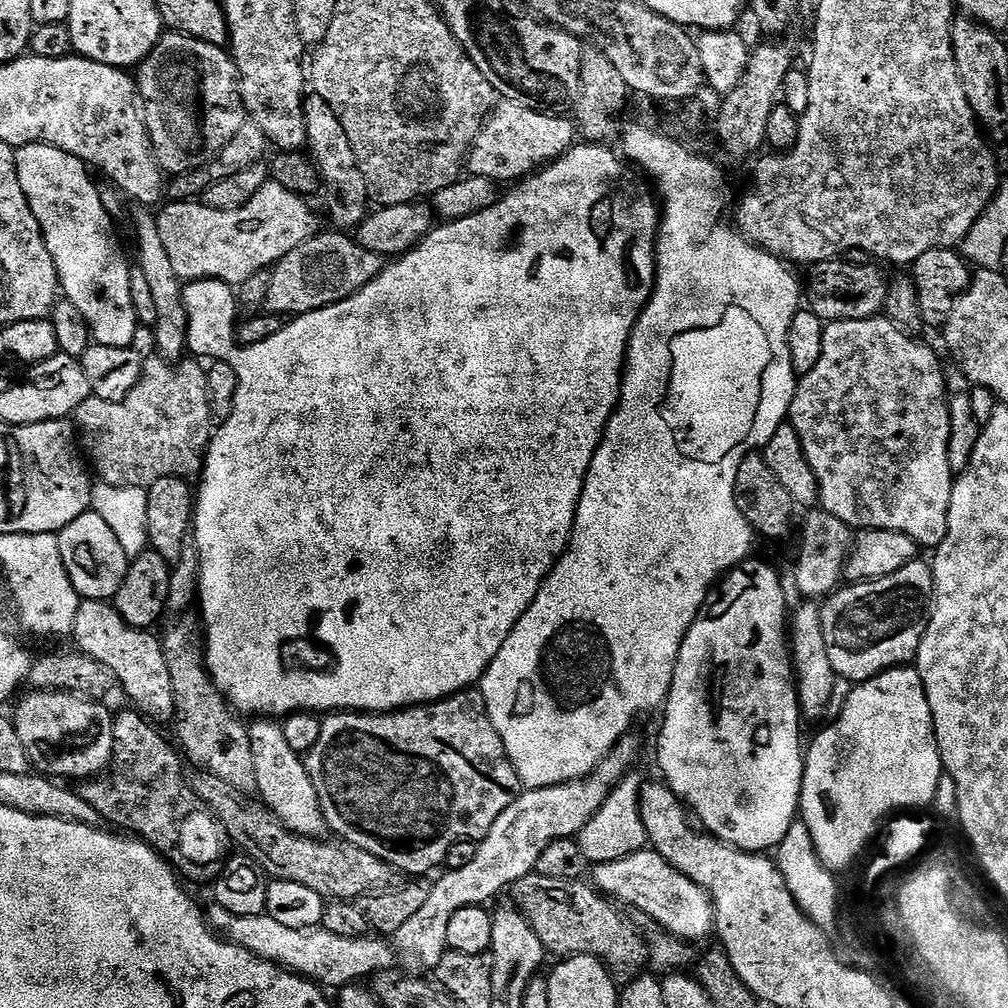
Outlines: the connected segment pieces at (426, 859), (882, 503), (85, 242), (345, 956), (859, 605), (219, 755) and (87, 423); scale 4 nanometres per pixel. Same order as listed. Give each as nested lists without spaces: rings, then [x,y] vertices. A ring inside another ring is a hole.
[[[473,686],[447,696],[444,700],[436,700],[433,704],[418,704],[415,708],[402,708],[394,712],[381,712],[379,714],[365,714],[363,712],[334,712],[325,715],[322,720],[322,734],[318,734],[318,742],[303,757],[306,770],[309,772],[310,780],[317,791],[318,802],[324,815],[327,827],[336,831],[341,841],[353,844],[370,854],[374,858],[380,858],[397,873],[408,875],[408,878],[424,878],[431,868],[440,868],[446,858],[446,850],[454,846],[459,840],[470,840],[479,842],[484,835],[498,822],[498,814],[510,806],[522,791],[522,785],[518,774],[512,765],[512,759],[506,754],[506,746],[494,730],[494,722],[490,722],[490,714],[486,710],[484,695],[479,687]]]
[[[884,314],[870,318],[827,321],[822,338],[822,358],[818,358],[818,366],[814,366],[810,374],[799,377],[792,405],[788,407],[788,420],[802,440],[802,450],[806,450],[806,462],[810,462],[810,470],[814,470],[816,475],[820,487],[819,507],[823,511],[834,514],[834,518],[842,518],[842,522],[846,522],[853,530],[894,530],[898,534],[914,538],[914,542],[921,549],[935,550],[940,547],[948,529],[954,473],[950,470],[950,408],[946,368],[945,365],[940,365],[940,360],[930,345],[923,344],[920,338],[902,331]]]
[[[28,144],[16,152],[16,169],[22,190],[28,199],[28,205],[40,223],[46,246],[54,258],[54,266],[60,275],[60,286],[63,295],[78,311],[92,331],[95,343],[102,346],[118,346],[131,348],[138,329],[138,321],[134,303],[130,298],[130,282],[133,269],[128,266],[128,260],[116,241],[116,228],[114,218],[102,206],[100,188],[98,184],[88,177],[89,169],[78,158],[66,154],[49,144]]]
[[[213,903],[211,907],[212,909],[207,909],[206,919],[215,935],[230,944],[245,948],[259,960],[269,960],[271,964],[278,964],[281,968],[312,981],[324,990],[339,990],[347,984],[371,978],[377,972],[393,967],[398,960],[393,945],[387,939],[377,938],[372,934],[362,938],[338,938],[338,934],[330,934],[330,930],[323,926],[282,926],[282,922],[267,914],[239,916],[230,914],[230,910],[217,903]]]
[[[917,558],[902,566],[902,570],[886,574],[886,578],[844,586],[827,597],[820,609],[822,634],[826,636],[826,654],[830,656],[830,666],[835,670],[837,677],[841,681],[863,682],[888,671],[889,668],[911,665],[926,634],[933,590],[931,563],[927,559]]]
[[[184,620],[162,632],[166,666],[170,669],[170,686],[174,690],[175,743],[189,765],[197,764],[205,768],[214,779],[224,783],[221,785],[225,789],[236,794],[255,793],[257,789],[249,725],[221,694],[212,675],[208,673],[206,640],[201,625],[197,621],[196,624],[192,620]]]
[[[160,355],[151,356],[144,361],[138,384],[126,398],[122,398],[122,402],[106,402],[91,395],[86,402],[82,402],[82,406],[78,406],[74,414],[78,444],[87,463],[91,471],[97,477],[100,475],[99,479],[110,486],[148,489],[154,482],[158,482],[158,478],[192,478],[192,475],[195,477],[204,467],[208,444],[214,435],[210,402],[206,394],[208,374],[205,365],[196,358],[184,358],[175,364],[169,363]]]

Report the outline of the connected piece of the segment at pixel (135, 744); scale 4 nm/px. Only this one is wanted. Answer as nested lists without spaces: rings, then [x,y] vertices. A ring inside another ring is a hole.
[[[117,711],[112,721],[114,750],[110,775],[104,774],[83,781],[78,788],[79,796],[90,802],[94,810],[98,810],[101,821],[109,820],[113,829],[123,830],[143,840],[157,852],[164,848],[174,848],[174,834],[178,832],[178,824],[182,822],[186,826],[194,814],[200,814],[209,805],[196,797],[195,790],[188,785],[184,777],[185,761],[173,741],[169,737],[168,741],[156,729],[159,727],[139,712],[127,711]]]

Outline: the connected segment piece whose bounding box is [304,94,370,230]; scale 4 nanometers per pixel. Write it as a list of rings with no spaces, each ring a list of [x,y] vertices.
[[[312,94],[305,99],[304,117],[308,138],[306,148],[319,172],[322,195],[328,199],[331,227],[336,230],[355,230],[368,217],[370,197],[366,178],[362,178],[362,170],[358,170],[358,158],[354,158],[354,146],[350,146],[350,138],[346,138],[346,130],[342,130],[338,114],[330,110],[330,102],[326,102],[321,96]]]

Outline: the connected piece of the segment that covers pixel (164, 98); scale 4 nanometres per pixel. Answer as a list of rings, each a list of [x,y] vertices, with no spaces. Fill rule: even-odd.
[[[169,31],[167,34],[161,36],[160,41],[154,46],[152,53],[146,57],[143,64],[139,65],[134,79],[138,89],[139,99],[141,101],[148,100],[148,108],[146,104],[148,137],[152,139],[152,149],[156,155],[156,161],[160,164],[161,169],[163,169],[165,173],[187,174],[196,171],[197,168],[204,168],[207,164],[212,163],[212,161],[216,159],[219,152],[224,149],[232,138],[234,138],[234,134],[238,134],[238,130],[242,130],[242,126],[246,123],[246,113],[244,111],[244,103],[242,102],[242,94],[240,93],[240,71],[237,70],[231,55],[229,55],[225,49],[202,42],[198,38],[183,36],[181,32],[174,31]]]

